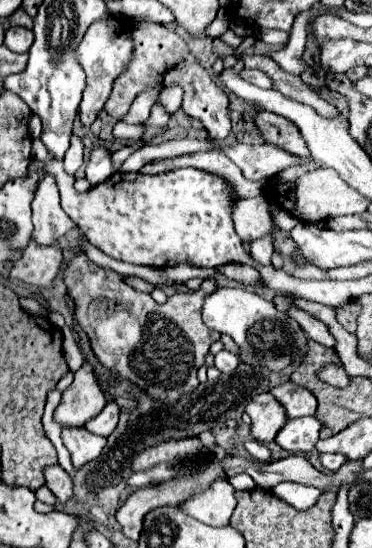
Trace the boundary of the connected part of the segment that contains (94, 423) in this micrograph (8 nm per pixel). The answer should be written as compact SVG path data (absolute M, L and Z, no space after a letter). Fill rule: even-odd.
M110 401L98 417L94 417L94 419L90 419L90 421L86 423L86 429L88 429L90 433L108 437L108 435L116 429L116 423L118 423L118 411L120 411L120 409L118 409L116 401Z

